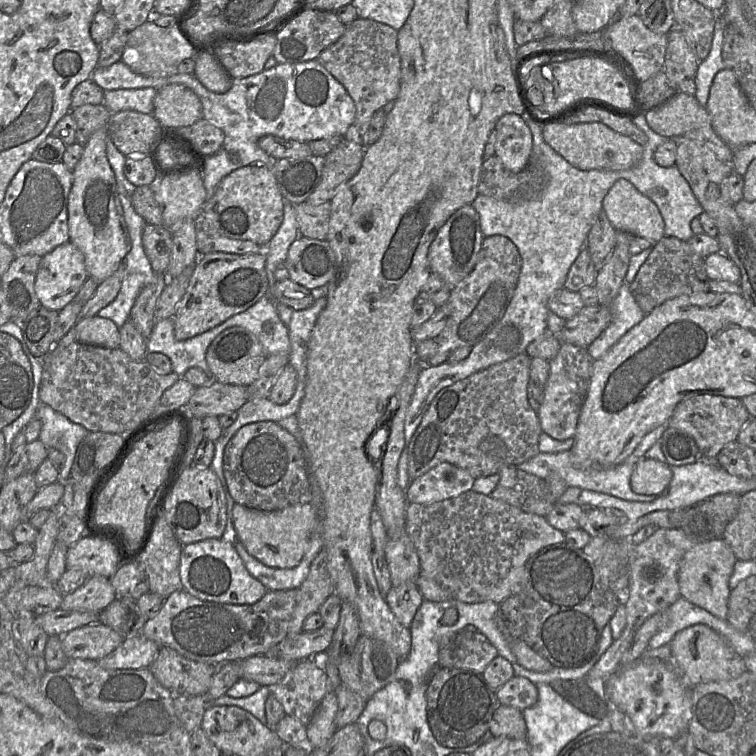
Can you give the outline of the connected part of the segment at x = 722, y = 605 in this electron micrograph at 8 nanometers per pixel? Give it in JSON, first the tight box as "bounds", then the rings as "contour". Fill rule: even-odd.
{"bounds":[677,538,737,620],"contour":[[[722,538],[696,542],[680,561],[677,577],[681,596],[712,615],[727,620],[731,593],[729,580],[737,561],[733,551]]]}

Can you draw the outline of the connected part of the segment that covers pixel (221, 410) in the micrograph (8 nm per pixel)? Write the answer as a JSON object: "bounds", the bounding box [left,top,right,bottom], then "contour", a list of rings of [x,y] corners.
{"bounds":[179,381,248,418],"contour":[[[214,381],[210,386],[197,387],[185,407],[179,408],[190,418],[206,416],[221,416],[238,409],[248,400],[247,387],[233,384],[225,384]]]}

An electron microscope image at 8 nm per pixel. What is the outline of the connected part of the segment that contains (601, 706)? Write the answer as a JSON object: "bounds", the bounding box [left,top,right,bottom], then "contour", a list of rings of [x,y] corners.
{"bounds":[550,679,608,720],"contour":[[[585,679],[554,680],[550,686],[563,698],[578,706],[582,712],[600,720],[607,717],[608,706],[606,702],[585,683]]]}

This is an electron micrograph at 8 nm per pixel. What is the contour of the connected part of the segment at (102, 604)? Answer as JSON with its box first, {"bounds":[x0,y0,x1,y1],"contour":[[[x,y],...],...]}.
{"bounds":[61,576,117,613],"contour":[[[90,576],[74,592],[63,594],[61,609],[101,613],[117,596],[109,578]]]}

